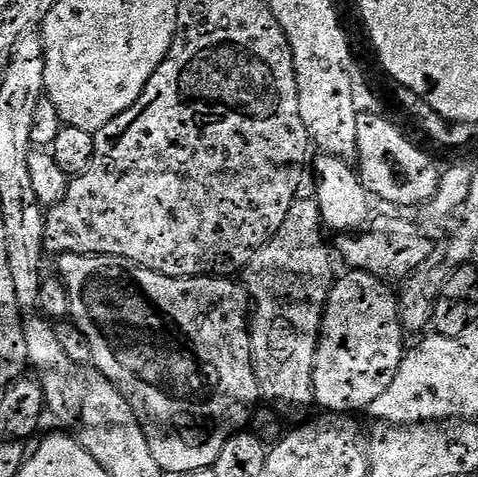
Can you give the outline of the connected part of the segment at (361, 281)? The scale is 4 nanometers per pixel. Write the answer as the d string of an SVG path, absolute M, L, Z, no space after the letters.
M350 270L346 275L339 277L334 285L330 288L330 295L326 301L326 310L322 313L322 331L318 337L318 347L316 348L316 360L314 361L314 371L312 372L312 384L314 385L314 400L315 403L323 411L332 414L349 415L351 412L358 412L354 410L362 410L362 412L369 411L370 405L376 401L382 393L388 388L388 384L392 384L392 380L396 380L396 372L402 363L402 355L408 349L408 342L405 342L404 331L402 329L402 321L398 315L398 299L395 291L389 290L387 283L383 279L366 274L363 270Z

